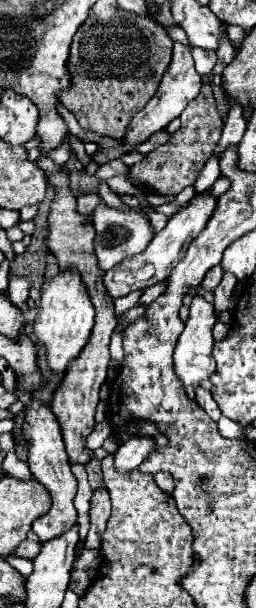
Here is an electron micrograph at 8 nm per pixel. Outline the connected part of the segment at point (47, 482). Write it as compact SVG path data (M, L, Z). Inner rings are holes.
M17 388L19 400L25 404L25 420L23 420L23 438L27 442L27 454L29 454L29 470L37 482L41 482L53 500L53 506L47 514L37 518L33 522L33 532L39 536L39 542L47 542L63 532L69 530L77 522L77 510L73 506L73 498L77 492L77 480L71 474L71 466L65 454L65 444L61 436L61 428L57 422L57 416L53 414L51 406L43 400L37 400L33 392L25 392L23 388Z

